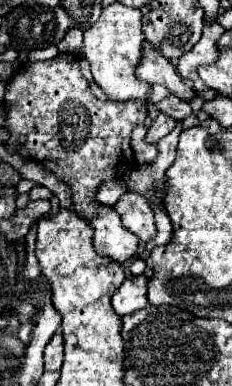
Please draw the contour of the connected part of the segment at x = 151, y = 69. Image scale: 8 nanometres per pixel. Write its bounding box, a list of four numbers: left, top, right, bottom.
[136,41,194,101]

